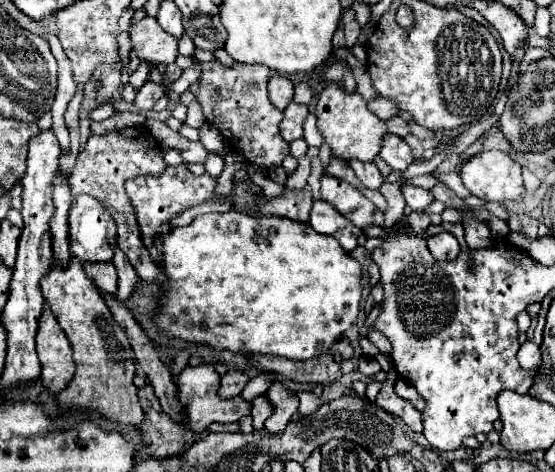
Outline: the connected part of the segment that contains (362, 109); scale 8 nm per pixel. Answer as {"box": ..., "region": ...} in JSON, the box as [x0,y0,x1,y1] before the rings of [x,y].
{"box":[316,85,386,163],"region":[[[326,85],[324,91],[318,97],[316,105],[316,117],[318,117],[318,129],[326,145],[332,149],[332,157],[342,159],[344,163],[358,159],[358,161],[374,161],[374,157],[380,153],[382,137],[386,135],[386,125],[382,119],[378,119],[374,113],[366,109],[366,101],[358,93],[346,93],[340,89],[340,85]]]}

